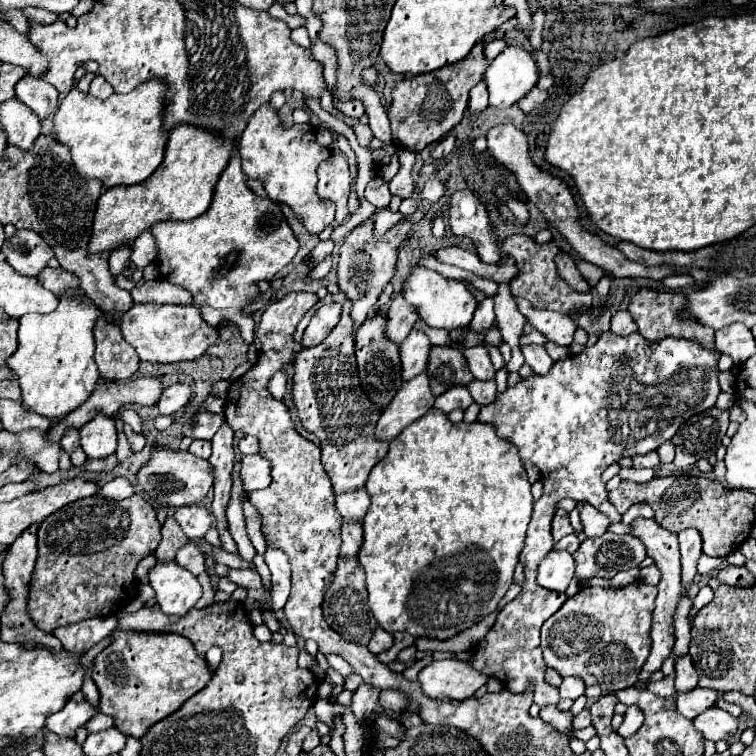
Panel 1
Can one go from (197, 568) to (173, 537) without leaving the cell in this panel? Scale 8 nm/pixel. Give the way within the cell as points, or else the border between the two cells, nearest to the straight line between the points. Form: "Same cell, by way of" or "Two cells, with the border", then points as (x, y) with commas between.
Two cells, with the border (175, 561), (176, 552), (182, 546), (184, 546), (186, 542), (189, 541)

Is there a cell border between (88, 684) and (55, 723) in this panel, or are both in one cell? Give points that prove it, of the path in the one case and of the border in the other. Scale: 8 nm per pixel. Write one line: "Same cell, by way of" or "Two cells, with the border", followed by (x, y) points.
Two cells, with the border (80, 691), (84, 694), (86, 700), (88, 700), (88, 702), (92, 704), (93, 708), (96, 709)

